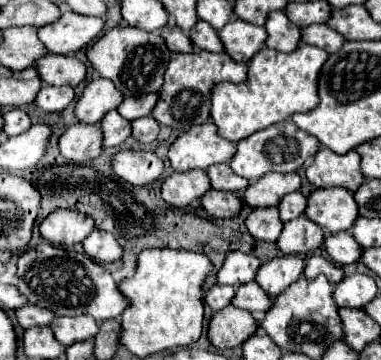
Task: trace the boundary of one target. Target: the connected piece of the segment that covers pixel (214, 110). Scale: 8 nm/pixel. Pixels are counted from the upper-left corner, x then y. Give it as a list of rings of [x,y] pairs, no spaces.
[[[300,44],[294,52],[282,54],[262,48],[248,62],[248,78],[242,84],[222,82],[212,88],[210,116],[218,134],[230,142],[240,142],[252,132],[264,130],[276,122],[290,118],[296,112],[310,112],[318,104],[318,72],[328,54],[318,46]]]

